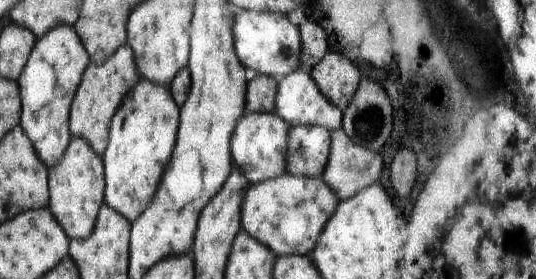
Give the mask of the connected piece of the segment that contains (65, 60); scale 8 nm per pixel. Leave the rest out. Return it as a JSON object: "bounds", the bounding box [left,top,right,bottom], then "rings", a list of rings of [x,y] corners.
{"bounds":[19,25,90,169],"rings":[[[57,25],[41,39],[36,39],[27,66],[19,78],[23,101],[20,125],[31,139],[38,157],[49,169],[62,159],[69,146],[72,137],[69,128],[70,108],[90,61],[74,27]]]}

